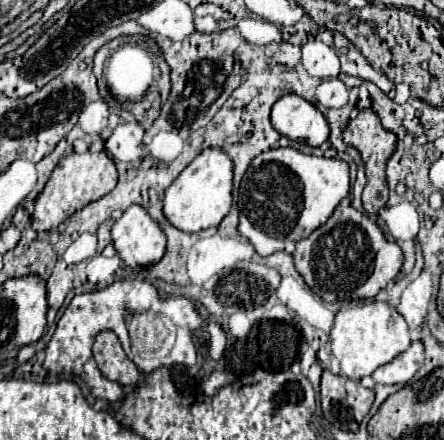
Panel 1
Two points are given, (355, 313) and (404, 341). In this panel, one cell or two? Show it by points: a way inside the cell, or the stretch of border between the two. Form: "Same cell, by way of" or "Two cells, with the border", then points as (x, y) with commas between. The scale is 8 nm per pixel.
Same cell, by way of (373, 318), (379, 326)

